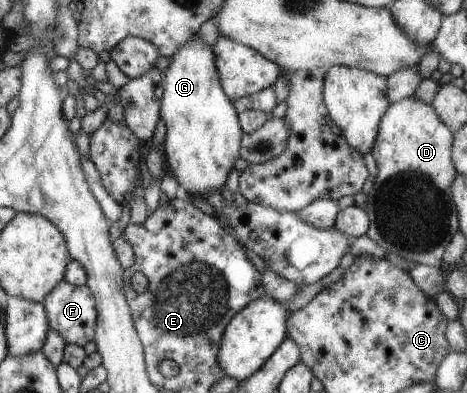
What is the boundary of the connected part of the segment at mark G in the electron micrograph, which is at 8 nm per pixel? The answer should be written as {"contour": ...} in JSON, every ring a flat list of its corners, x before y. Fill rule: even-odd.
{"contour":[[194,34,169,58,162,85,160,119,165,121,167,128,164,141,166,173,176,178,180,194,204,198,211,189,221,191,240,157,244,132,234,103,223,90,213,47]]}

